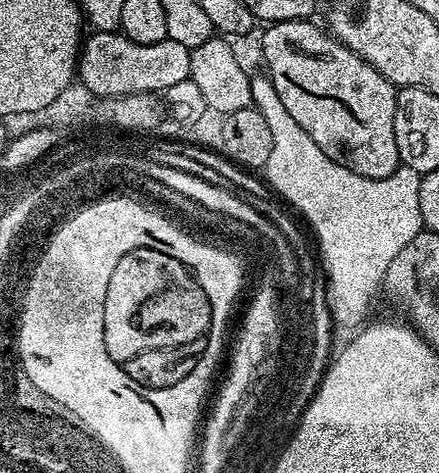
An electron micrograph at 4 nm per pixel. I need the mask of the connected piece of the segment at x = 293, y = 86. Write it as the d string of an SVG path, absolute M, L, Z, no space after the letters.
M304 19L268 24L264 28L267 30L263 33L263 61L267 64L268 69L266 72L271 78L273 87L277 87L277 96L281 99L281 103L285 103L285 111L289 111L289 115L293 115L293 119L297 119L297 127L301 127L301 131L305 131L305 135L309 135L309 139L313 139L313 143L317 143L317 147L321 147L321 151L325 151L325 155L329 155L329 159L341 163L357 175L365 175L369 179L385 179L389 175L393 175L393 171L400 168L401 165L397 151L397 139L393 135L396 86L392 85L389 79L385 79L385 75L381 75L381 71L377 71L372 65L365 63L365 59L361 59L353 51L349 51L349 47L345 47L336 37L331 36L322 24L319 26L314 25L315 23L314 20Z

